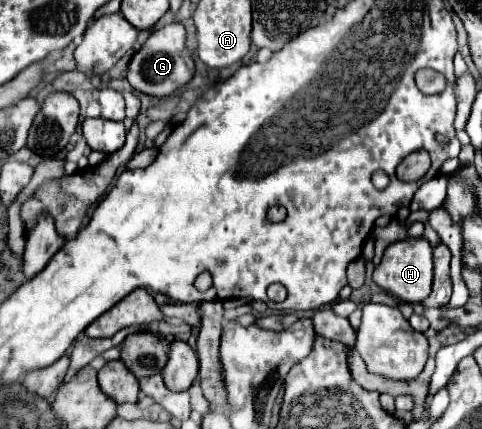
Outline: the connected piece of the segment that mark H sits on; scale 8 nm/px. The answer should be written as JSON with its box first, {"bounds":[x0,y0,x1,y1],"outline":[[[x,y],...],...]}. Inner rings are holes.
{"bounds":[374,237,434,303],"outline":[[[408,237],[408,239],[402,239],[402,241],[396,241],[396,243],[388,245],[380,265],[374,269],[374,283],[378,287],[382,287],[384,291],[396,295],[400,301],[420,303],[430,295],[432,273],[434,273],[432,269],[434,269],[432,245],[428,243],[428,239]]]}

